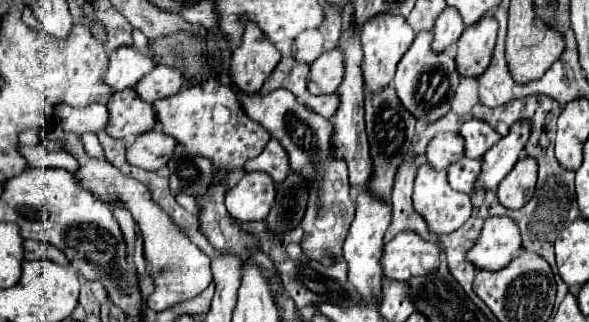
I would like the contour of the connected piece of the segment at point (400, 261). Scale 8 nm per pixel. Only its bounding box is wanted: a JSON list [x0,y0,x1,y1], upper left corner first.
[382,232,440,282]

